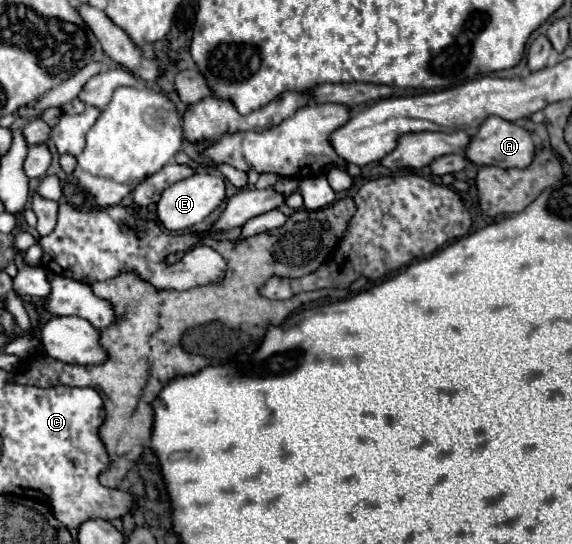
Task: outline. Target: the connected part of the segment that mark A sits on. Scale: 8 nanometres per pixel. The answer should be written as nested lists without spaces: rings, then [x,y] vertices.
[[[488,117],[482,125],[480,131],[472,137],[472,143],[466,147],[466,157],[476,163],[476,165],[496,165],[502,169],[524,169],[532,163],[536,155],[536,145],[532,141],[532,135],[528,129],[522,125],[516,125],[512,121],[500,119],[500,117]]]

